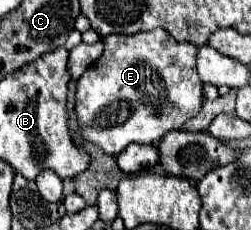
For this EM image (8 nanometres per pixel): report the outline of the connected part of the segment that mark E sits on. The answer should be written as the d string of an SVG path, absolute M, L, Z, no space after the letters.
M162 29L142 31L134 35L109 35L104 43L104 55L86 69L76 89L76 115L82 125L82 135L90 143L102 147L110 155L120 155L130 143L156 145L164 133L182 129L188 119L198 115L200 97L204 101L204 83L196 71L198 47L194 43L176 41Z

